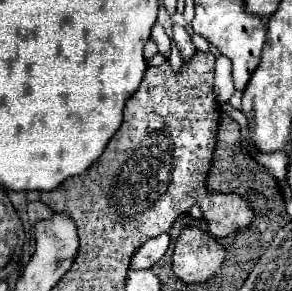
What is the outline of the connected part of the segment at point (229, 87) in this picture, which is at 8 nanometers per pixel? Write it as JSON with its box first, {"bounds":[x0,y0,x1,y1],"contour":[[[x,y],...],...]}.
{"bounds":[213,55,235,105],"contour":[[[220,55],[215,62],[213,93],[217,101],[223,105],[223,103],[229,103],[233,91],[235,87],[231,79],[231,61],[224,55]]]}

